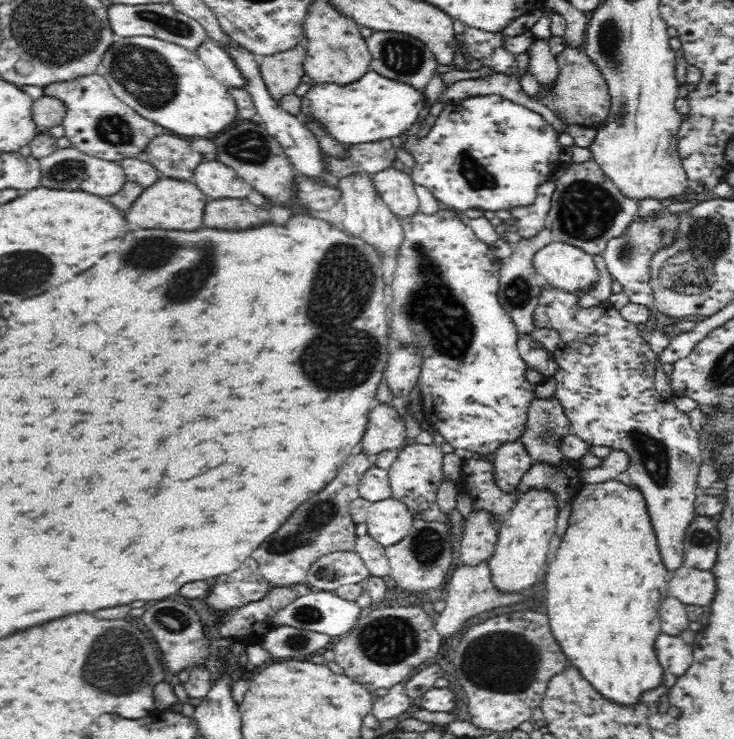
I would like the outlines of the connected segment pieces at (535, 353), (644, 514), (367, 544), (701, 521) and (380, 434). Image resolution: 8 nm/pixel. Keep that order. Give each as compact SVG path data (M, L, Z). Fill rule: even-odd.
M530 333L518 334L517 347L526 364L539 370L545 377L555 376L559 371L559 364L553 357L553 352L540 345Z
M611 477L607 482L600 484L587 484L586 487L580 490L571 504L571 515L569 518L567 531L560 538L559 548L556 552L556 557L549 560L548 566L544 570L543 586L545 590L544 608L548 615L548 625L552 631L552 637L556 639L556 643L560 645L560 649L567 656L570 666L576 667L582 676L596 689L597 694L602 695L610 701L614 701L620 705L631 707L636 703L642 703L642 695L652 689L658 688L663 684L663 676L665 670L658 660L655 651L656 637L662 633L660 619L658 616L659 606L662 601L669 596L668 579L672 573L664 567L662 557L656 546L656 535L652 526L644 495L636 489L636 487L626 486L618 480Z
M370 535L357 537L353 551L355 551L368 567L372 577L388 579L391 566L382 544L372 539Z
M696 515L693 518L683 540L684 567L711 570L716 562L718 530L718 517Z
M384 402L370 411L358 450L374 457L385 450L400 450L408 443L404 417L390 403Z

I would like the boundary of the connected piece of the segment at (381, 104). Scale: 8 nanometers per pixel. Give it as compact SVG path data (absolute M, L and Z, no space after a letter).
M370 71L348 86L322 83L310 87L302 99L301 117L307 116L319 122L327 130L327 136L334 137L336 141L353 145L401 136L412 124L416 124L424 106L424 90L416 90L411 84Z

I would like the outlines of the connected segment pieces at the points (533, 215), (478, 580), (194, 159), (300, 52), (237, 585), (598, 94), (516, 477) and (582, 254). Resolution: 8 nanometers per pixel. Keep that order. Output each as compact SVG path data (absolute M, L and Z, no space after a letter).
M554 181L542 183L532 204L511 210L515 219L513 229L520 235L520 240L534 238L534 235L546 228L554 186L556 186Z
M489 559L484 560L474 566L462 565L454 570L450 581L446 582L448 602L446 602L446 610L437 616L436 630L441 634L442 638L452 638L465 620L472 616L476 616L481 612L486 612L490 608L498 608L498 606L506 606L512 602L520 602L523 598L517 592L500 592L492 582L491 568L489 567Z
M176 136L154 137L144 149L148 162L166 179L192 181L194 169L202 162L203 155L190 148L188 140Z
M296 45L287 51L259 58L262 80L270 97L280 102L282 97L294 93L305 76L303 62L306 56L305 45Z
M246 558L236 572L214 580L206 602L215 610L240 608L249 602L262 600L271 590L270 585L260 574L258 564L252 558Z
M567 46L555 59L560 66L560 78L556 79L549 95L541 96L540 92L540 100L568 125L599 127L605 123L610 112L611 96L606 80L600 73L600 68L592 62L592 59L585 53L585 49Z
M515 441L502 444L493 455L492 473L498 489L504 493L516 491L533 465L528 452L519 441Z
M553 240L548 246L542 247L534 254L533 265L536 272L544 280L543 286L546 289L554 287L554 289L570 291L570 293L576 295L576 298L579 298L585 293L593 291L600 278L600 271L592 257L586 251L572 246L570 243Z

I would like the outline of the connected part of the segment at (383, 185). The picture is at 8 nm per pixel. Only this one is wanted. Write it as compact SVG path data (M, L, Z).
M389 167L370 175L370 179L380 199L399 221L418 214L419 201L409 171Z

